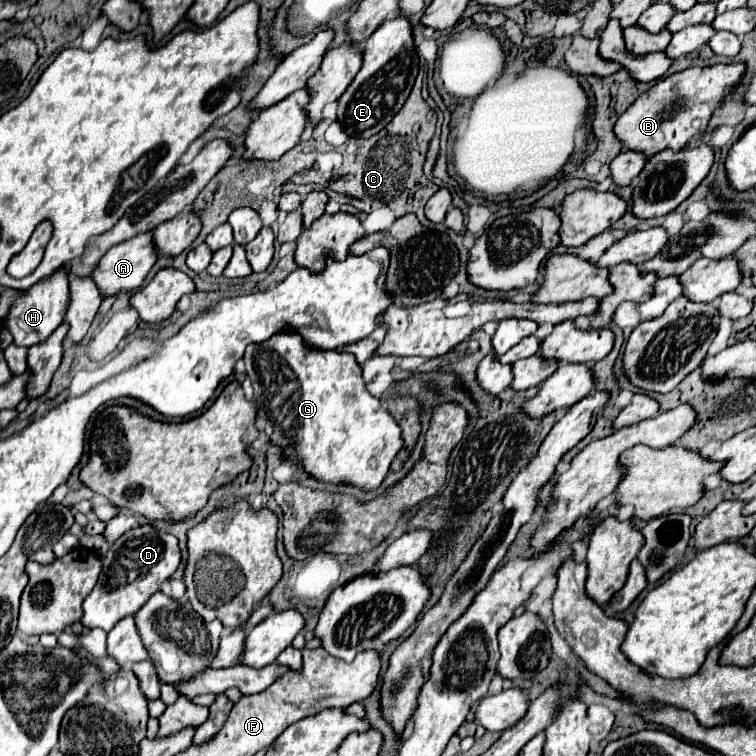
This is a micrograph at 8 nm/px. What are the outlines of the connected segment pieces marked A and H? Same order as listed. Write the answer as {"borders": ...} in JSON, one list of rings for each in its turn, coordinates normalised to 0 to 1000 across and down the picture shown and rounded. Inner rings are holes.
{"borders":[[[[201,307],[193,310],[183,310],[167,320],[159,320],[153,325],[148,325],[135,344],[130,347],[130,354],[124,354],[122,360],[122,370],[127,373],[127,381],[132,384],[135,394],[146,394],[146,392],[156,392],[161,386],[177,386],[185,381],[185,376],[190,373],[193,362],[198,360],[198,354],[206,347],[206,328],[201,323]]],[[[87,354],[77,357],[63,370],[29,386],[26,394],[21,394],[21,399],[16,399],[11,418],[5,423],[5,431],[13,437],[13,442],[19,447],[19,455],[40,460],[40,458],[48,458],[50,452],[58,452],[82,429],[85,413],[90,405],[90,394],[93,394],[93,381],[90,381],[90,357]]]]}

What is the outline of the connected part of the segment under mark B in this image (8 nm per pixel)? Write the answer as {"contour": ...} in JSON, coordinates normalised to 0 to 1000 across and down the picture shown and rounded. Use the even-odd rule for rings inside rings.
{"contour":[[[944,85],[937,90],[910,90],[902,95],[894,95],[889,101],[884,101],[881,106],[873,106],[868,114],[862,114],[857,122],[847,124],[844,132],[815,159],[812,164],[812,177],[815,183],[820,183],[823,196],[825,198],[841,198],[841,201],[852,201],[854,209],[865,206],[868,201],[876,201],[881,196],[886,198],[902,198],[913,183],[918,183],[921,177],[929,177],[934,172],[934,164],[942,153],[942,148],[947,146],[947,140],[952,138],[952,132],[958,130],[958,124],[979,106],[979,101],[984,98],[984,85]]]}

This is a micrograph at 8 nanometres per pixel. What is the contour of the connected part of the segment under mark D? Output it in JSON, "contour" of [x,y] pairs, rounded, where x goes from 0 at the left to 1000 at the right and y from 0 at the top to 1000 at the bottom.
{"contour":[[[196,693],[169,701],[140,730],[130,770],[111,794],[111,812],[106,823],[111,825],[111,831],[135,831],[146,836],[156,820],[185,807],[185,802],[190,802],[190,796],[209,780],[209,775],[230,759],[235,746],[238,725],[235,714],[228,706],[206,704]]]}

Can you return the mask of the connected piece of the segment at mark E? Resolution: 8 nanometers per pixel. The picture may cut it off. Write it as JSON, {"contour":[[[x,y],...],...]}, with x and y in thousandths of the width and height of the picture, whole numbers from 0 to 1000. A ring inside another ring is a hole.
{"contour":[[[534,21],[500,34],[479,61],[479,90],[447,132],[447,161],[463,183],[489,183],[500,177],[534,140],[550,98],[553,74],[545,53],[545,34]]]}

